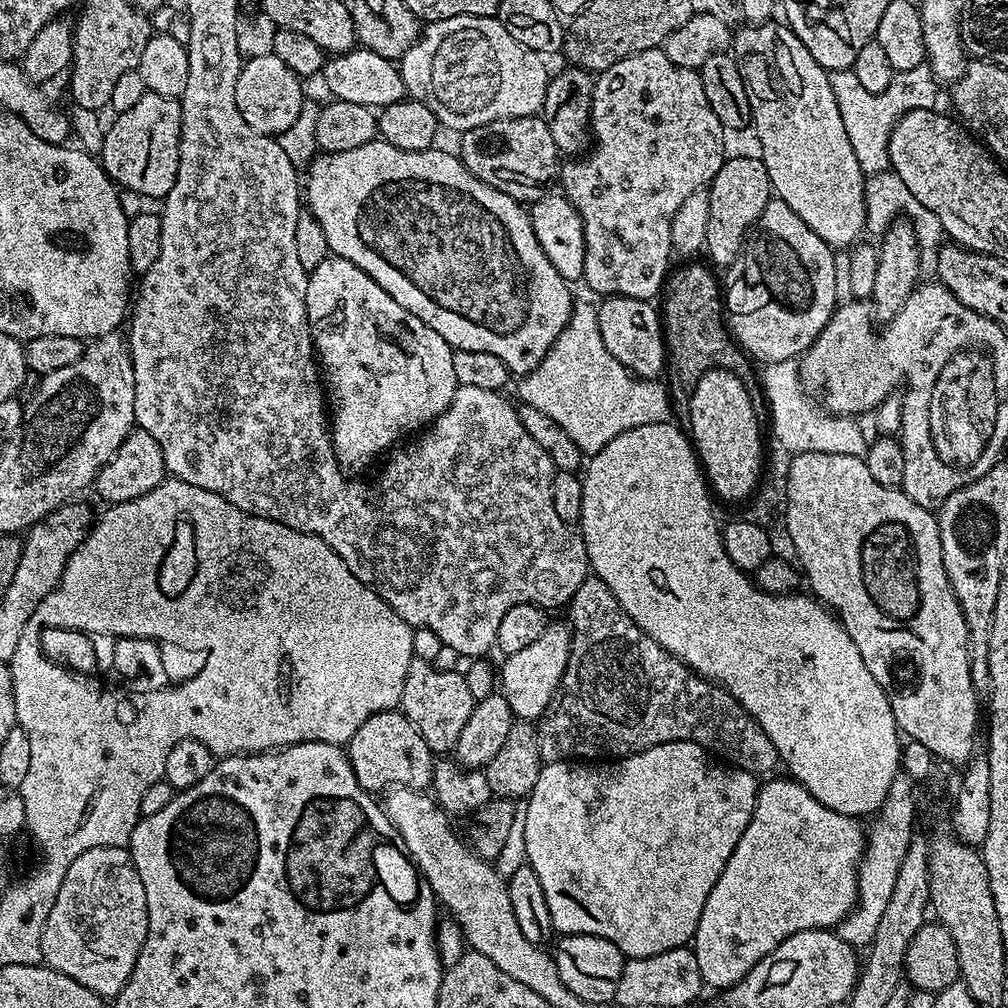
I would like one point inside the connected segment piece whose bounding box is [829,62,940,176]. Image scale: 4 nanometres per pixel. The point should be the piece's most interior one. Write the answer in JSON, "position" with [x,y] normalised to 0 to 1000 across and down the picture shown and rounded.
{"position":[861,117]}

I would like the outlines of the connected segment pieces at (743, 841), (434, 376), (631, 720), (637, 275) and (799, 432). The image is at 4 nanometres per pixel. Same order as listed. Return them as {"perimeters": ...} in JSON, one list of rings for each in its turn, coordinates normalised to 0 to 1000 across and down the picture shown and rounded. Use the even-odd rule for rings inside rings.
{"perimeters":[[[[788,773],[766,774],[763,778],[755,777],[753,779],[744,819],[740,819],[736,831],[732,831],[732,839],[728,839],[728,847],[724,847],[724,855],[720,855],[712,875],[708,875],[708,883],[704,883],[704,891],[700,891],[700,899],[696,899],[696,911],[692,911],[688,943],[692,950],[692,962],[701,979],[714,980],[713,982],[727,980],[732,973],[740,970],[740,966],[744,966],[744,962],[748,962],[748,958],[752,958],[752,954],[756,954],[756,950],[760,950],[760,946],[764,946],[764,942],[776,938],[776,935],[780,935],[780,931],[784,931],[784,927],[792,927],[796,923],[808,923],[809,921],[825,923],[833,914],[840,911],[841,906],[849,899],[849,884],[851,883],[849,867],[853,854],[857,851],[859,840],[859,821],[853,817],[856,816],[848,810],[831,808],[827,804],[815,800],[815,796],[812,796],[812,792],[808,792],[808,788],[804,788]]],[[[329,254],[307,269],[304,312],[327,402],[329,444],[338,465],[349,470],[360,469],[357,467],[372,452],[380,453],[402,435],[424,425],[446,403],[454,384],[448,358],[450,346],[434,329],[427,327],[419,315],[395,304],[395,300],[391,300],[371,276],[355,268],[351,260]]],[[[589,569],[584,570],[583,574],[577,577],[577,581],[573,581],[569,593],[563,596],[562,606],[563,606],[562,615],[567,625],[565,657],[562,657],[562,669],[558,669],[558,677],[546,696],[546,700],[541,704],[540,709],[536,711],[532,723],[536,753],[540,758],[549,758],[555,754],[591,756],[596,752],[628,750],[637,744],[645,744],[645,740],[653,740],[661,736],[669,736],[670,734],[684,734],[685,736],[688,736],[692,740],[696,740],[707,751],[721,756],[725,761],[735,762],[747,768],[762,766],[766,761],[771,761],[774,758],[774,749],[772,748],[772,744],[768,744],[768,736],[764,736],[764,732],[760,732],[760,724],[756,724],[756,720],[752,720],[750,713],[724,688],[718,686],[714,680],[706,678],[705,675],[699,675],[697,671],[691,671],[673,652],[666,651],[657,641],[653,641],[653,637],[649,637],[649,633],[641,630],[628,617],[625,609],[621,609],[621,605],[617,605],[613,593],[609,593],[609,589],[605,589],[601,577],[597,577]]],[[[658,47],[637,50],[633,54],[617,58],[617,62],[611,62],[609,65],[594,72],[590,76],[590,80],[591,88],[587,94],[587,118],[585,120],[589,146],[578,157],[568,158],[566,161],[561,162],[558,167],[559,193],[563,194],[563,199],[569,204],[569,208],[573,208],[581,232],[581,264],[579,265],[578,281],[584,282],[592,290],[592,295],[595,296],[620,294],[621,296],[633,296],[647,300],[656,293],[665,273],[663,257],[668,257],[669,254],[665,240],[665,222],[669,220],[669,212],[673,212],[673,204],[677,204],[677,200],[681,200],[681,196],[685,196],[685,192],[701,188],[702,184],[706,182],[706,178],[712,173],[712,169],[718,164],[720,129],[712,121],[712,113],[708,113],[708,109],[704,109],[700,89],[696,89],[696,77],[693,70],[665,62],[665,58],[661,58]]],[[[790,357],[759,362],[754,369],[754,387],[757,387],[764,407],[764,421],[771,438],[784,450],[819,449],[857,453],[863,439],[848,414],[813,411],[802,397],[803,392],[794,379],[793,360]]]]}

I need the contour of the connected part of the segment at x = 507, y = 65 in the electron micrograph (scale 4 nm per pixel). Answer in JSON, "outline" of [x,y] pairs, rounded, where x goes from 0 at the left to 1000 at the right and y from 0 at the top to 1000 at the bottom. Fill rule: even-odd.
{"outline":[[[455,16],[428,21],[413,44],[395,61],[395,66],[404,94],[427,105],[441,128],[449,127],[453,133],[459,133],[491,119],[533,114],[540,106],[546,78],[540,60],[537,53],[518,46],[518,42],[506,34],[499,19],[492,16]]]}

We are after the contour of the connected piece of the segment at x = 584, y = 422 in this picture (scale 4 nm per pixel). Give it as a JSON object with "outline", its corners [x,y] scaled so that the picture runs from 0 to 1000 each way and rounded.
{"outline":[[[568,301],[567,314],[542,355],[515,378],[515,396],[530,407],[538,407],[542,415],[550,415],[579,450],[597,446],[629,423],[660,420],[665,406],[664,386],[654,376],[636,377],[601,347],[597,331],[593,331],[591,308],[590,301]]]}

